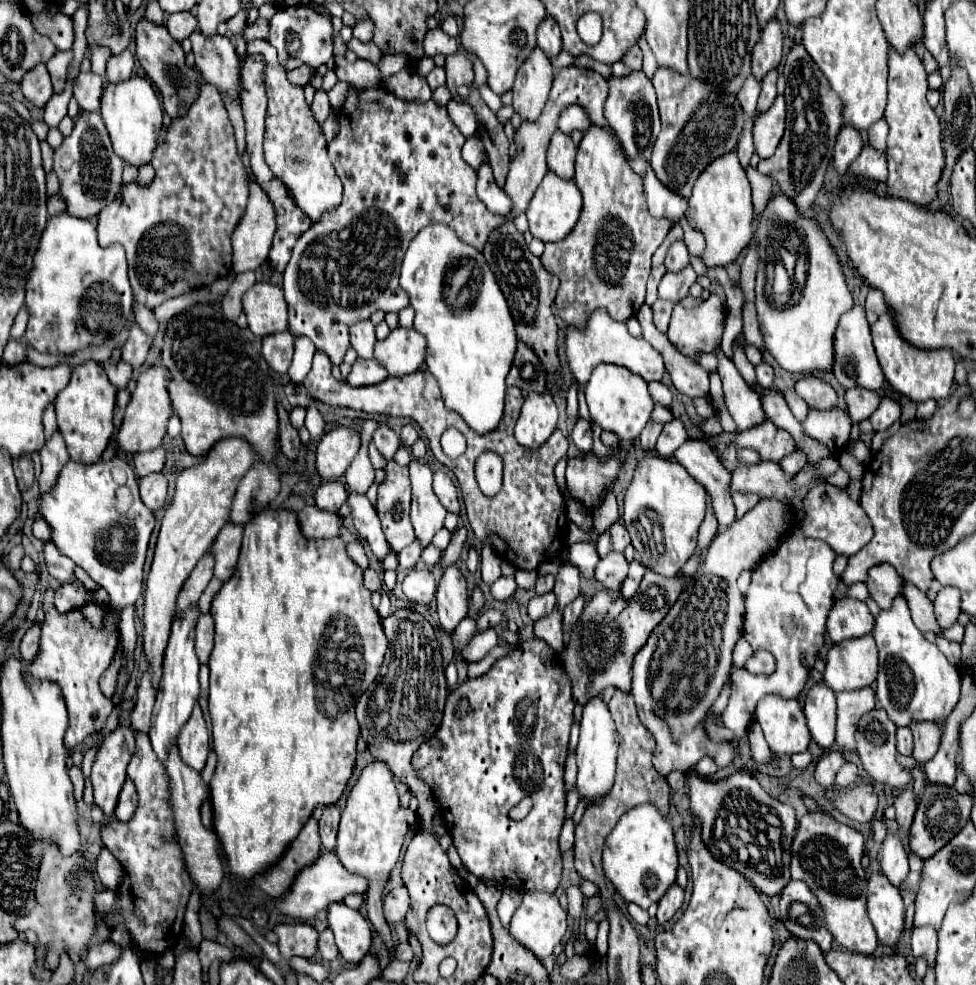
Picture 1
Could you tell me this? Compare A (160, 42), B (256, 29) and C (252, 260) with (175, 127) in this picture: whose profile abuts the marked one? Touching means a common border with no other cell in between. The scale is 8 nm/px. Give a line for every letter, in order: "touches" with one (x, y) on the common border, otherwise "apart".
A: touches (191, 105)
B: apart
C: touches (237, 225)

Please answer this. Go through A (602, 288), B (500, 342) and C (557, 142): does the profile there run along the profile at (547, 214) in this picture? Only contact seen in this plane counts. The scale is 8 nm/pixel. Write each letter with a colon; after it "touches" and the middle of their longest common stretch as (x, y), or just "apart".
A: touches (579, 215)
B: apart
C: touches (559, 176)

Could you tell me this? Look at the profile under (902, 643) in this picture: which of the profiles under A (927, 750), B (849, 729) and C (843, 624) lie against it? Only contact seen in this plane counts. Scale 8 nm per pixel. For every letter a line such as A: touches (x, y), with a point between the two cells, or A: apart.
A: touches (925, 720)
B: touches (875, 696)
C: touches (873, 625)

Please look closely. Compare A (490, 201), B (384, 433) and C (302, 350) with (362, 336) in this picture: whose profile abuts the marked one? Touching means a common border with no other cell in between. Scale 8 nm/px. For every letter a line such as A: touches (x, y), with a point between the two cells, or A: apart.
A: apart
B: apart
C: apart

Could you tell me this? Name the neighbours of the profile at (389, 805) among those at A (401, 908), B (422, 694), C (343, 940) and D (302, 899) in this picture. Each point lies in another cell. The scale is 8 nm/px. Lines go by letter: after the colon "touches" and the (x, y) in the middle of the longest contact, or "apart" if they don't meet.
A: touches (383, 914)
B: touches (387, 767)
C: touches (370, 925)
D: touches (353, 872)

